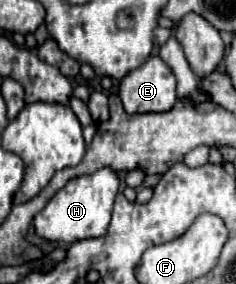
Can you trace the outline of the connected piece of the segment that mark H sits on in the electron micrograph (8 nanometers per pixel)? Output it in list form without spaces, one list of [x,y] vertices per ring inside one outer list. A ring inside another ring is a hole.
[[[102,167],[90,175],[70,179],[48,201],[48,205],[34,217],[36,235],[40,235],[48,241],[66,241],[66,243],[104,235],[110,225],[112,205],[114,205],[114,197],[118,193],[118,187],[120,187],[120,177],[110,167]]]

